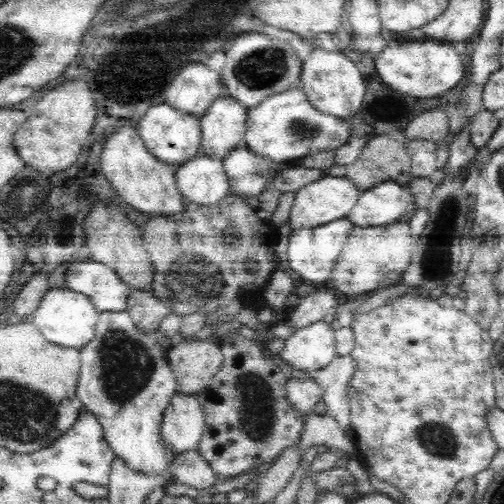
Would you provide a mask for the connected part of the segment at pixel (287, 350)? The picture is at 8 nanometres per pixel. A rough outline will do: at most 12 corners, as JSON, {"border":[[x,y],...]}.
{"border":[[323,320],[296,329],[277,354],[302,372],[336,357]]}

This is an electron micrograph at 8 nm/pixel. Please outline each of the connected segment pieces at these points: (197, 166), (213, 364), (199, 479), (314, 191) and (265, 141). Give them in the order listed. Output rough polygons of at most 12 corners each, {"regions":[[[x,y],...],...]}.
{"regions":[[[202,149],[178,166],[185,199],[220,203],[231,192],[223,159]],[[212,339],[168,350],[177,392],[194,395],[220,370]],[[198,450],[176,455],[171,474],[200,489],[219,477]],[[326,175],[296,191],[293,230],[348,218],[362,190]],[[299,85],[248,109],[246,146],[291,161],[345,145],[350,124]]]}

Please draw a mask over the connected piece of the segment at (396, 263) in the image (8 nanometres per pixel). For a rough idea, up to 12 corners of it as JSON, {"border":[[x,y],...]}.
{"border":[[409,223],[355,227],[329,286],[371,294],[400,283]]}

